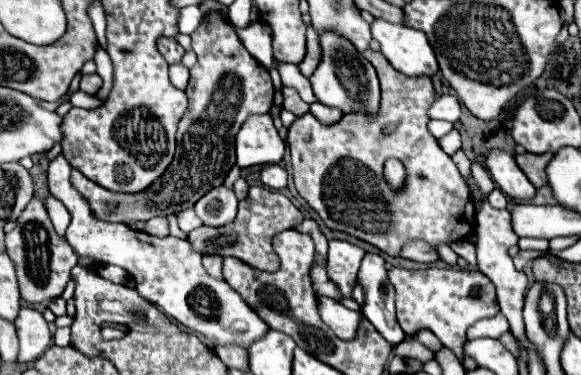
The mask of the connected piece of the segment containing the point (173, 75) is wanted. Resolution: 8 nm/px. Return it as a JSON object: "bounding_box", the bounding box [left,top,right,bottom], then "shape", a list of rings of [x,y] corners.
{"bounding_box":[169,64,189,90],"shape":[[[173,64],[173,66],[169,66],[169,80],[175,88],[185,90],[187,82],[189,82],[189,70],[183,64]]]}

